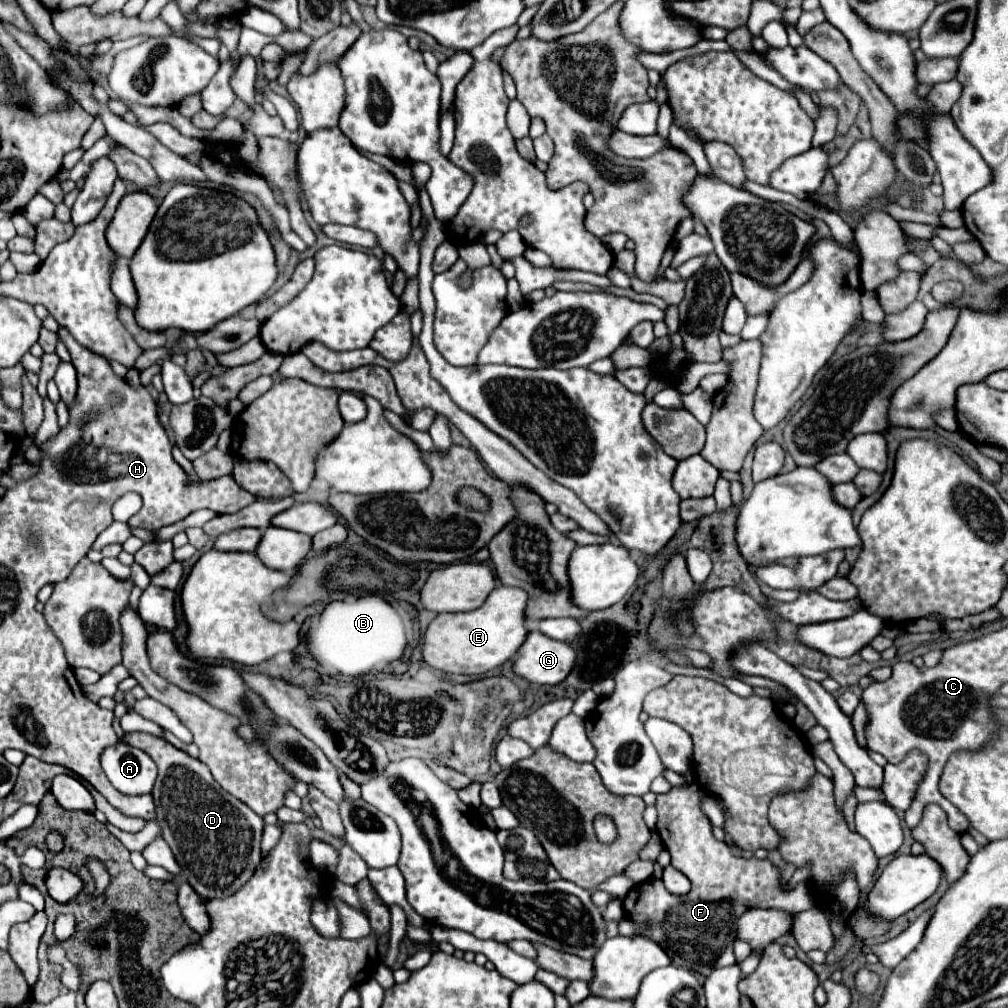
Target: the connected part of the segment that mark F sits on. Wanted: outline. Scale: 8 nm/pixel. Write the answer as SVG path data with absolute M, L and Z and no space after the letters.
M686 784L686 786L674 786L666 794L658 794L656 810L658 810L658 824L656 830L660 834L661 841L671 856L671 864L680 866L680 872L688 876L692 882L692 890L684 896L670 894L664 888L663 882L652 876L650 880L636 884L626 896L624 896L624 916L642 926L640 936L654 938L654 942L670 956L674 966L682 966L694 972L700 972L708 976L712 970L728 966L736 962L734 958L734 940L736 940L736 918L744 914L744 910L750 908L782 908L790 910L794 914L802 910L810 910L816 906L816 896L812 892L812 886L808 880L796 884L792 890L786 890L780 882L780 870L770 860L758 860L758 858L738 858L730 852L730 848L724 842L718 842L712 834L712 822L702 812L702 788L700 784Z

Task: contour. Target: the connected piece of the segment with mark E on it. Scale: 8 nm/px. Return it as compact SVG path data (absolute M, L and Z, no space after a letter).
M496 586L486 602L464 614L438 614L424 634L422 658L434 670L446 674L480 676L496 666L510 660L526 638L528 628L524 626L524 608L528 594L520 588Z

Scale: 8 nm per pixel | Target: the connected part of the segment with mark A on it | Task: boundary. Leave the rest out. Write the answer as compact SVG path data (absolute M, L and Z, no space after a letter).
M122 738L116 744L104 748L100 764L110 784L122 794L148 794L156 780L154 760L140 748L128 746Z

